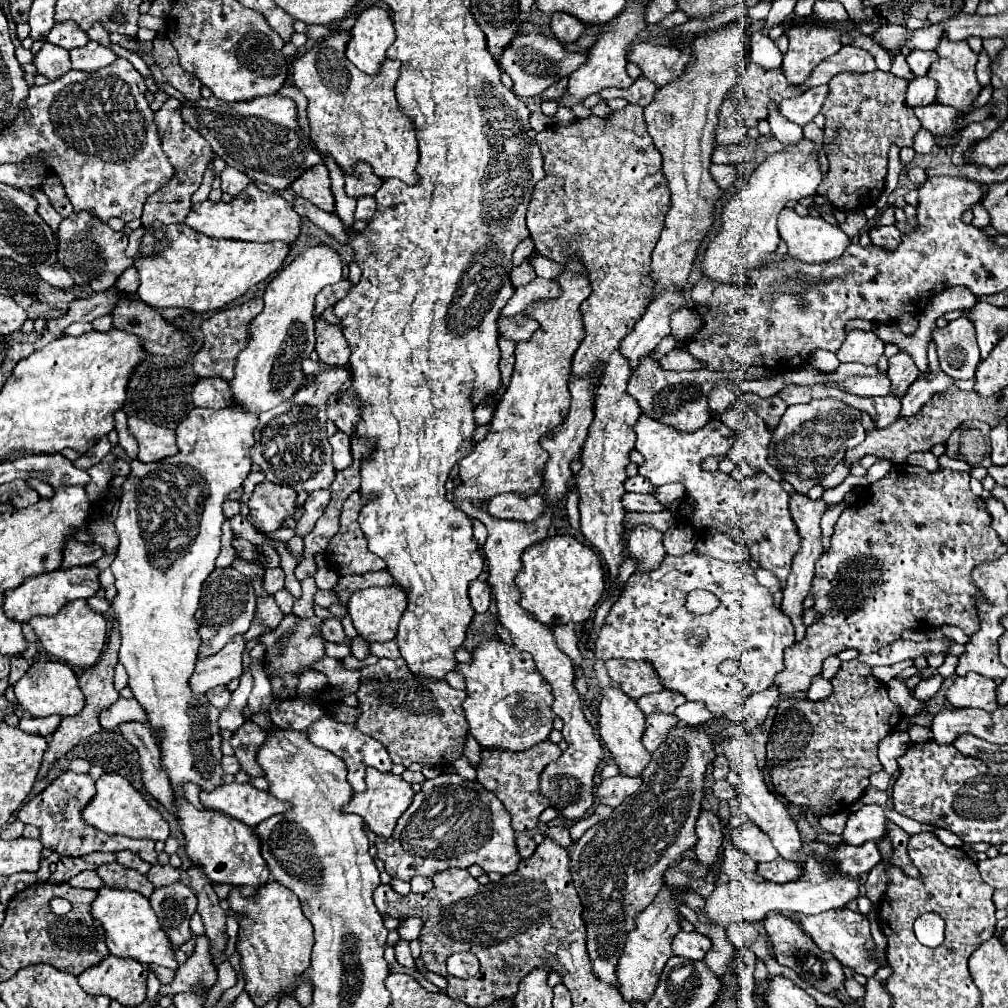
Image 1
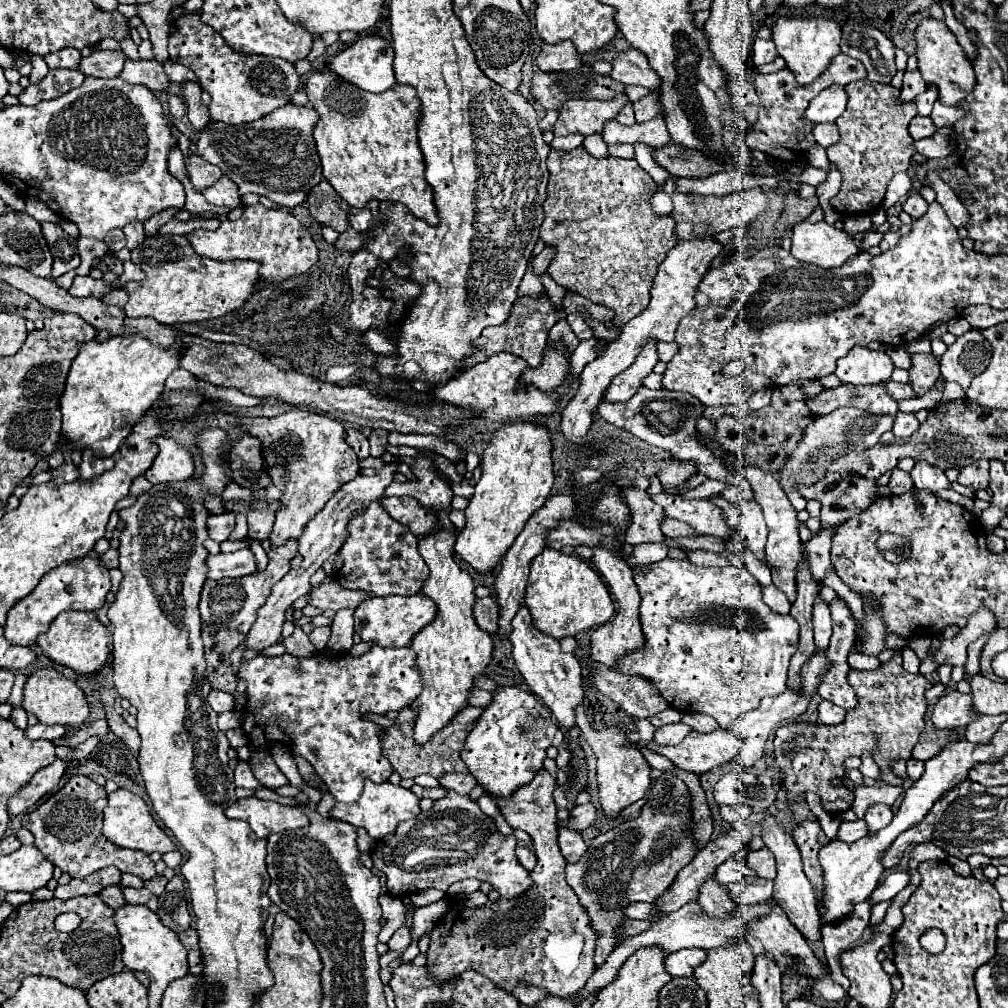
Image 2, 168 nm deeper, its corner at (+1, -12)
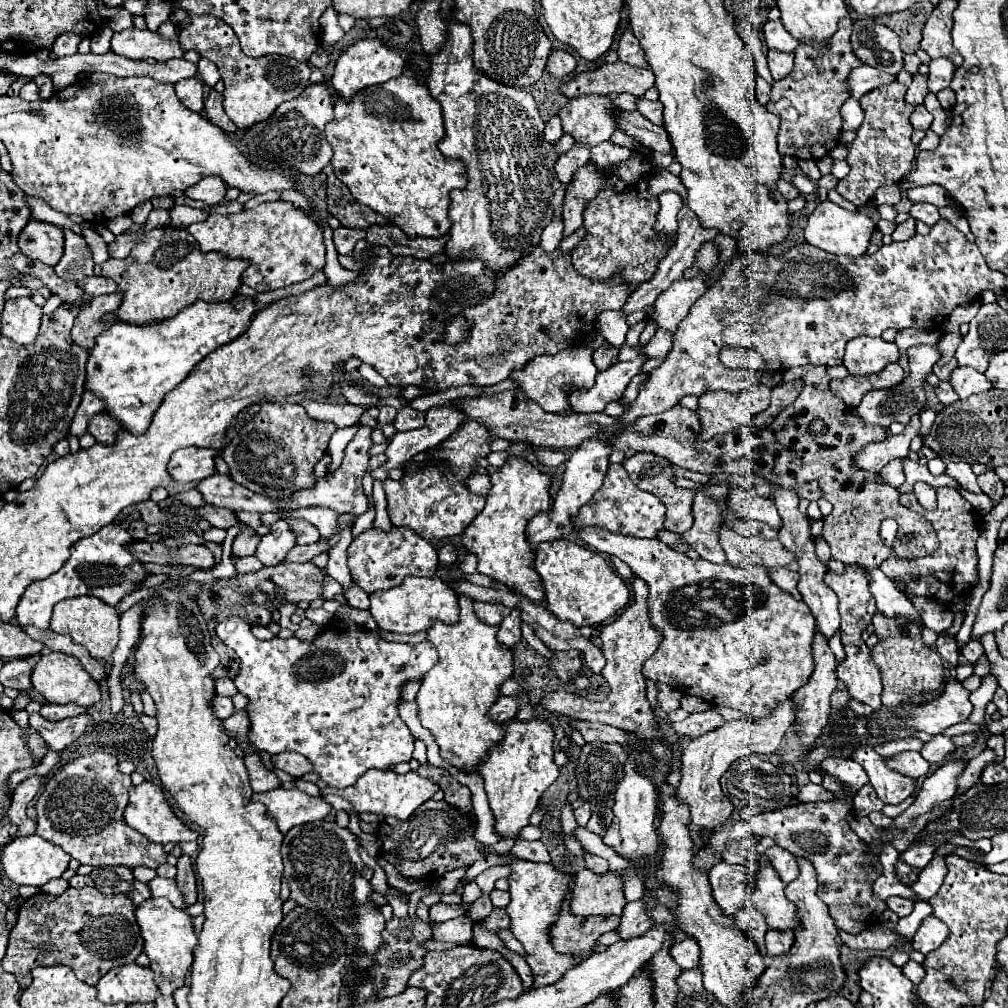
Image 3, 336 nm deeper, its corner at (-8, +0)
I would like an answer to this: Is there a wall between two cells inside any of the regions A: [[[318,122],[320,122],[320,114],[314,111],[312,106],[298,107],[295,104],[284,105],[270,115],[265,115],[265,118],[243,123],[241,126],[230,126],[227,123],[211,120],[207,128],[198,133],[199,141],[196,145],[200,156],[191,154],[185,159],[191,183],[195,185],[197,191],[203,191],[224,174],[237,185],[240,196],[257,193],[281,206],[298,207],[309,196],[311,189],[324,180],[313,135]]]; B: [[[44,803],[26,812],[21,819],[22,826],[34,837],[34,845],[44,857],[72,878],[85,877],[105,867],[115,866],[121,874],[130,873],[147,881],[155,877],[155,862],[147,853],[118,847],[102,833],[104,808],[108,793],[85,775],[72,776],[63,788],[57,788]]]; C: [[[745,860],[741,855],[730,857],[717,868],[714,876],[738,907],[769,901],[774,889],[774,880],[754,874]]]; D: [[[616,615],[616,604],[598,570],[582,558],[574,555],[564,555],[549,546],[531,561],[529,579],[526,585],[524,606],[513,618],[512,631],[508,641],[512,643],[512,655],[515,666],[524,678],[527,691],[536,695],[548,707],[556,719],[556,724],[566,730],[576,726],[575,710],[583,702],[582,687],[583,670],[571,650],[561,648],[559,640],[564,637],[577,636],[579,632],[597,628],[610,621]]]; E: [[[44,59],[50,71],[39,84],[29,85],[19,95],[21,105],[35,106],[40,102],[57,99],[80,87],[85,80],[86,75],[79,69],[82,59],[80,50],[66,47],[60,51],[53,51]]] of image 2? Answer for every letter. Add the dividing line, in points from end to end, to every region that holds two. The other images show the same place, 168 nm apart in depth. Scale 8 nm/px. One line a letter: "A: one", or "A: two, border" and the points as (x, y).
A: two, border (200, 156), (216, 165), (224, 173)
B: one
C: two, border (753, 874), (741, 876), (736, 881), (722, 885)
D: two, border (524, 606), (528, 609), (533, 624), (539, 630), (558, 640)
E: two, border (78, 68), (63, 69), (49, 69)

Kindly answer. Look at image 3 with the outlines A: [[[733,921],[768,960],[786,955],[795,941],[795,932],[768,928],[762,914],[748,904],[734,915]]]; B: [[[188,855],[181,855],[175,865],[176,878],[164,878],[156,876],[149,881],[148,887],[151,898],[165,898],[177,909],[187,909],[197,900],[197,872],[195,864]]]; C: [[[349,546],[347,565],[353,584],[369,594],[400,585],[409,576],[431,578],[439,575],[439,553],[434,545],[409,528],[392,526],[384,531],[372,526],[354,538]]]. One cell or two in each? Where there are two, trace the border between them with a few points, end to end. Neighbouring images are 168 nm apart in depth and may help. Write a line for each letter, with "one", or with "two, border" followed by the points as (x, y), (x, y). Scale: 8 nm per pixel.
A: two, border (769, 928), (764, 936), (766, 956)
B: two, border (175, 878), (174, 882), (186, 906)
C: one

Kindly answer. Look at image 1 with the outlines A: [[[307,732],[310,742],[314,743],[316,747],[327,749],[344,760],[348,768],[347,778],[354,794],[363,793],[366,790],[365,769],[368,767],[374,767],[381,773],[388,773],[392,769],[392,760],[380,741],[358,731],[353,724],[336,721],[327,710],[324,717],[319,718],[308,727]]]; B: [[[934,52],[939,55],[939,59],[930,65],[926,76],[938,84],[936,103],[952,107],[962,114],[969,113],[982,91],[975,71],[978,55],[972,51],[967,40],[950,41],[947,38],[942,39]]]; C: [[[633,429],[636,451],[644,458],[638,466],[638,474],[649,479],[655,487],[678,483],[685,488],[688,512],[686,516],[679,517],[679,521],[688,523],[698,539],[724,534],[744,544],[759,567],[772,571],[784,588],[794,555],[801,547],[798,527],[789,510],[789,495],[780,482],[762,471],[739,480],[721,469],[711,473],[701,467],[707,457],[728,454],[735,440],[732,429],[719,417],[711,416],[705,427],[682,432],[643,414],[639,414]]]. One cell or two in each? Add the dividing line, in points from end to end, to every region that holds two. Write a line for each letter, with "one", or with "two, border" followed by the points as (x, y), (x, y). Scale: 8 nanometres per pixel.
A: one
B: one
C: one

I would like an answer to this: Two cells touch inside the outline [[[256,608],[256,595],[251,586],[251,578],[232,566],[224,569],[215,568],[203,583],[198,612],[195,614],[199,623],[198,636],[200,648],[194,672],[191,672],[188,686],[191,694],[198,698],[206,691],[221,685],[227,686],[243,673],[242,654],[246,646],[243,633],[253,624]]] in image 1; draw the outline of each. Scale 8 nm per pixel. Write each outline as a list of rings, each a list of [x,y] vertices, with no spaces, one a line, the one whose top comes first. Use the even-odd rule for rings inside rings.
[[[232,566],[224,569],[215,568],[203,583],[198,612],[195,614],[199,623],[198,636],[200,637],[199,660],[218,654],[224,646],[233,642],[234,638],[243,635],[253,624],[256,608],[256,595],[251,586],[251,578]]]
[[[239,635],[218,654],[197,660],[188,683],[191,694],[198,698],[213,687],[227,686],[233,679],[238,679],[243,673],[242,654],[245,646],[244,636]]]

